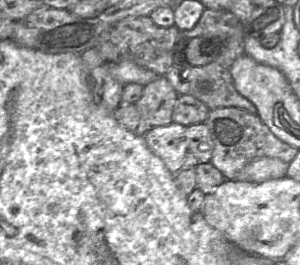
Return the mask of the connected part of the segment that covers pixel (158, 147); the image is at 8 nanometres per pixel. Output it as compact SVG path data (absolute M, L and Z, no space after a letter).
M171 122L165 126L152 127L143 137L148 148L164 162L172 174L175 175L184 168L184 157L188 151L186 126Z

